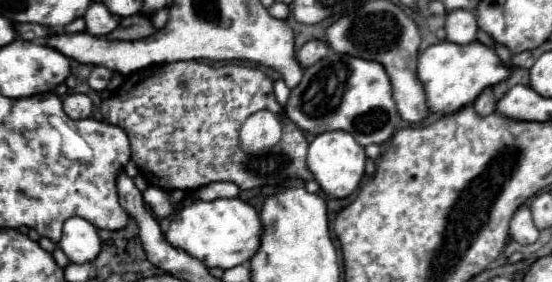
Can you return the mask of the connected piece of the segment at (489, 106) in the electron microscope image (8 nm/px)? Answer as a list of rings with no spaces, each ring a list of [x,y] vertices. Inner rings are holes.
[[[486,89],[486,91],[474,101],[474,111],[476,111],[480,117],[486,117],[486,115],[494,113],[494,105],[496,105],[496,99],[492,97],[492,91]]]

